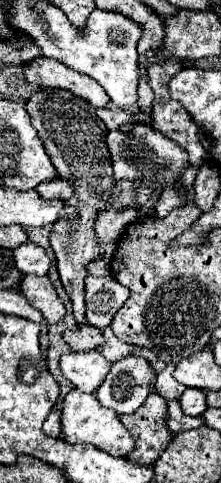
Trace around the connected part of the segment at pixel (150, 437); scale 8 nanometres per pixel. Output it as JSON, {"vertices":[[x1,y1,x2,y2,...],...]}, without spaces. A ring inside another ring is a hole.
{"vertices":[[150,394,146,402,132,414,120,416,122,424,136,438,136,448,128,456,130,462,142,462,152,466,160,452,168,446,172,432,164,426,166,400,160,394]]}

